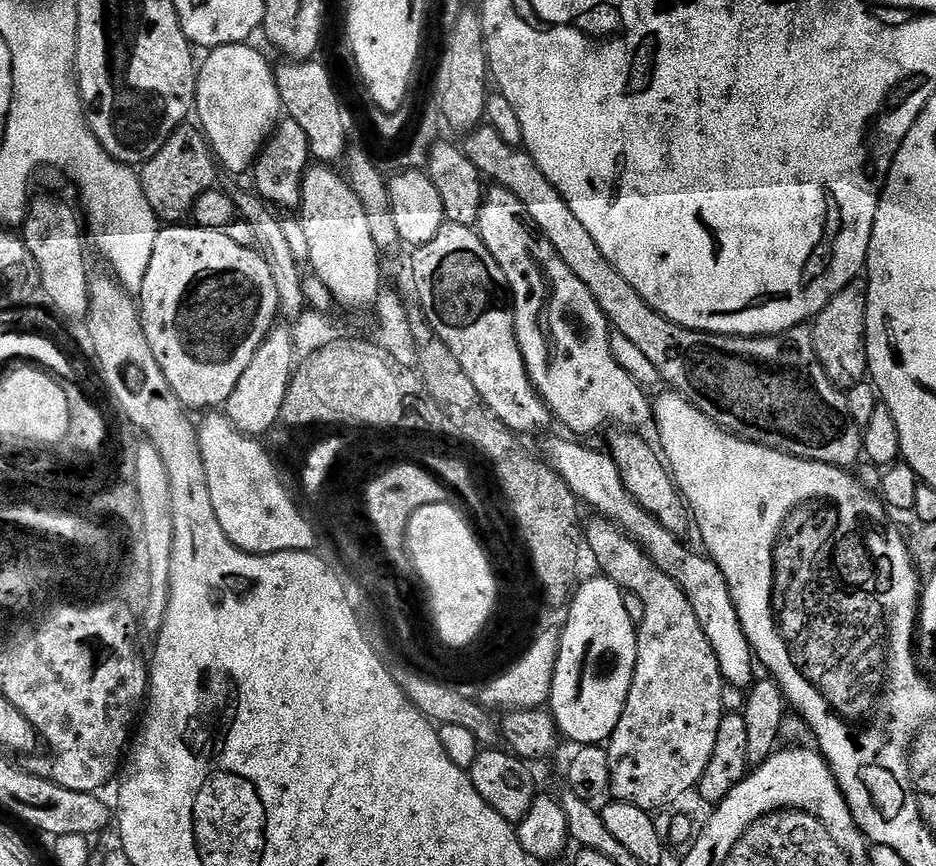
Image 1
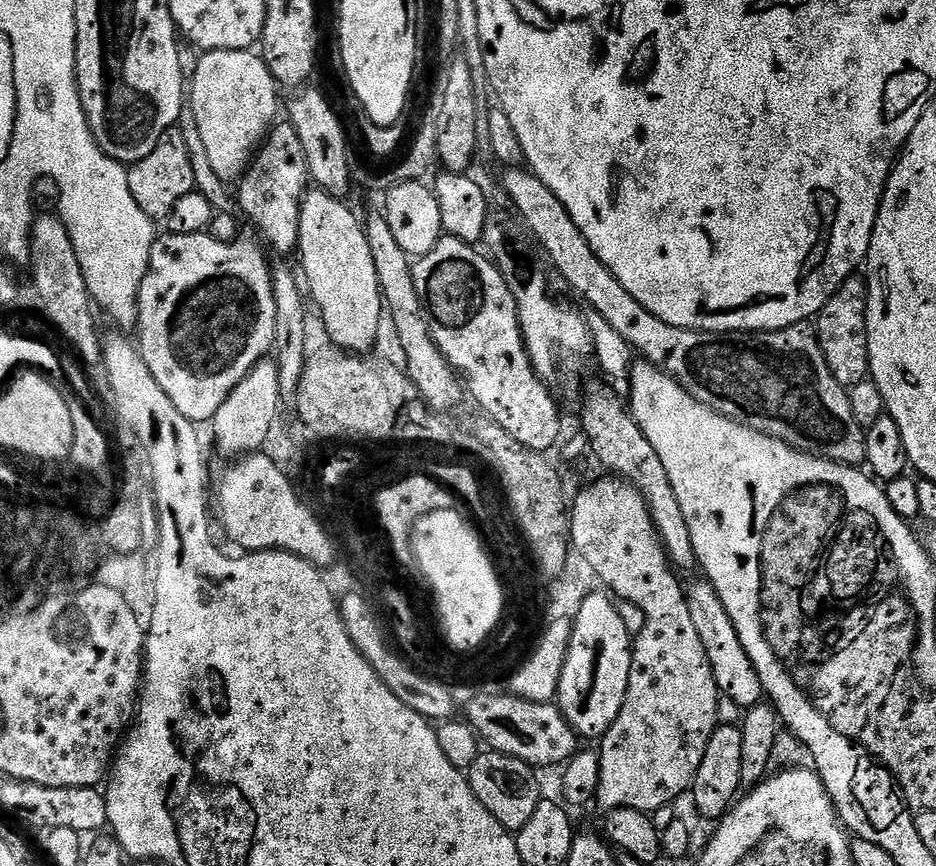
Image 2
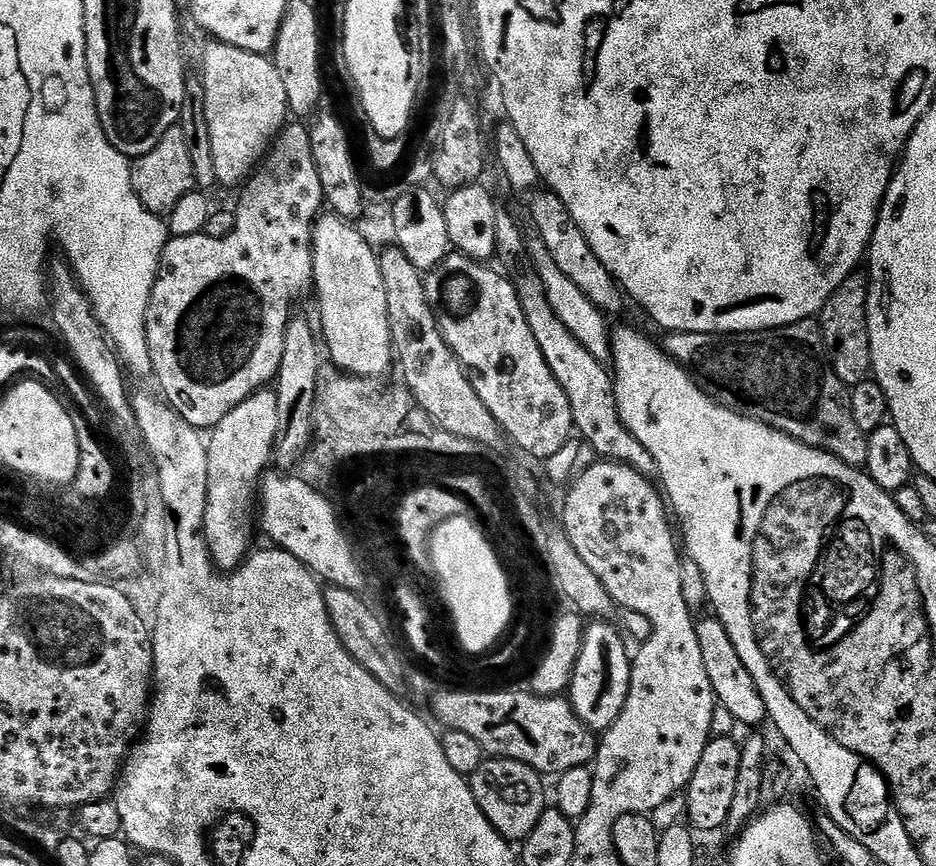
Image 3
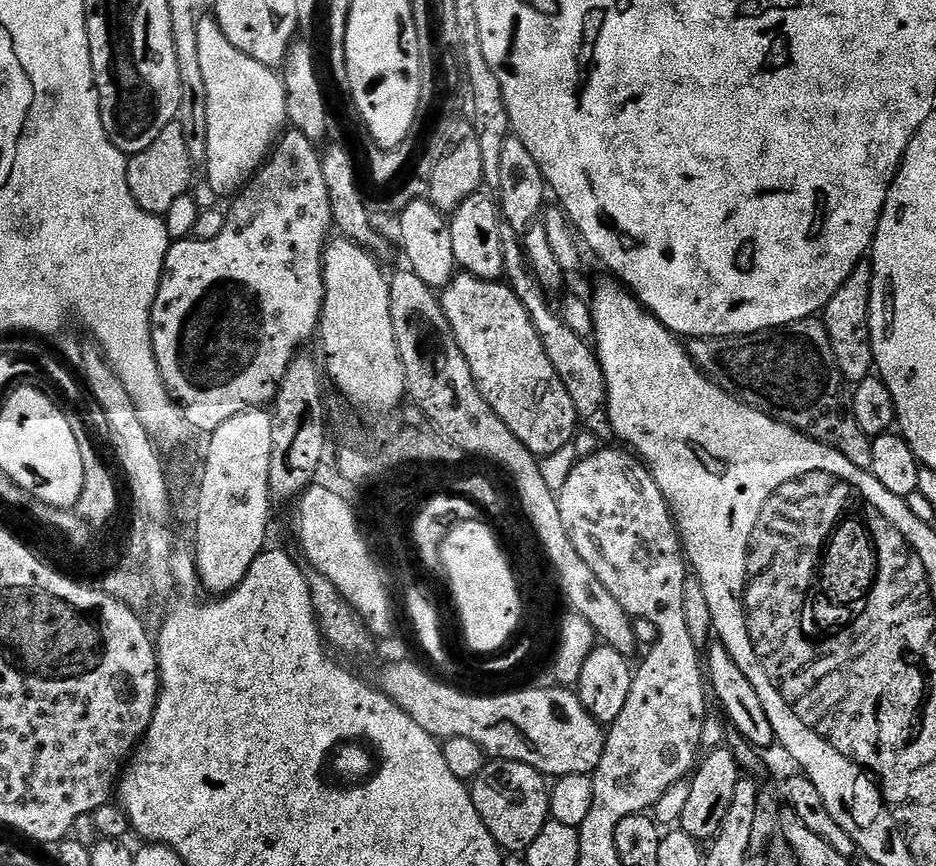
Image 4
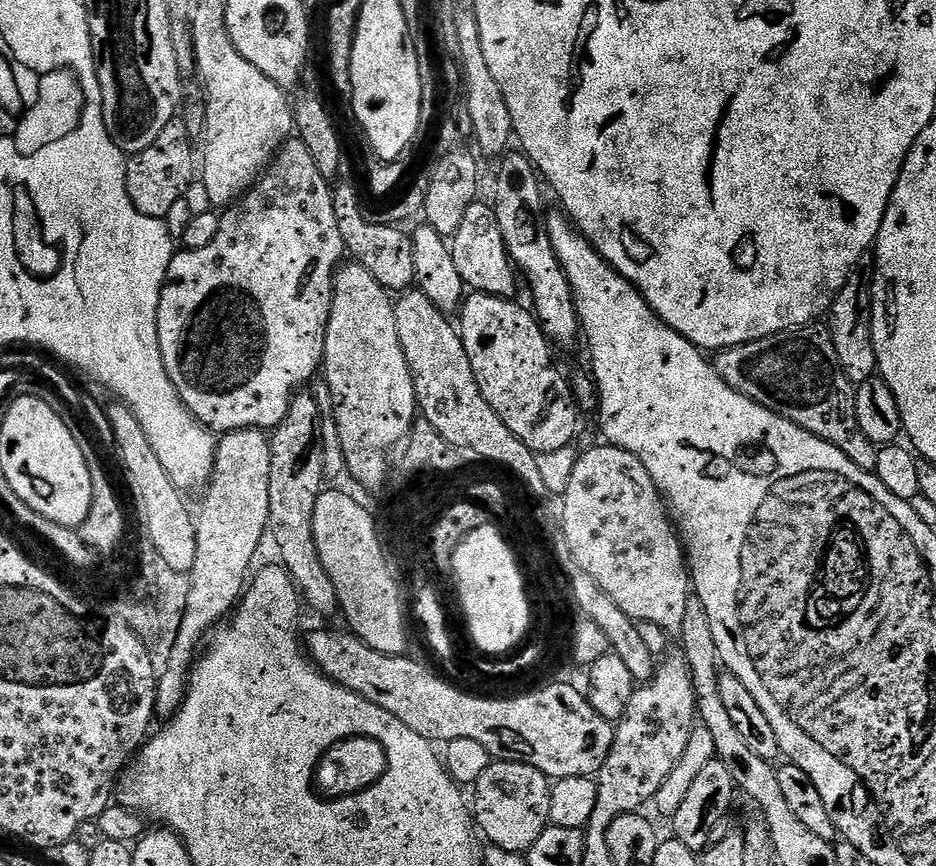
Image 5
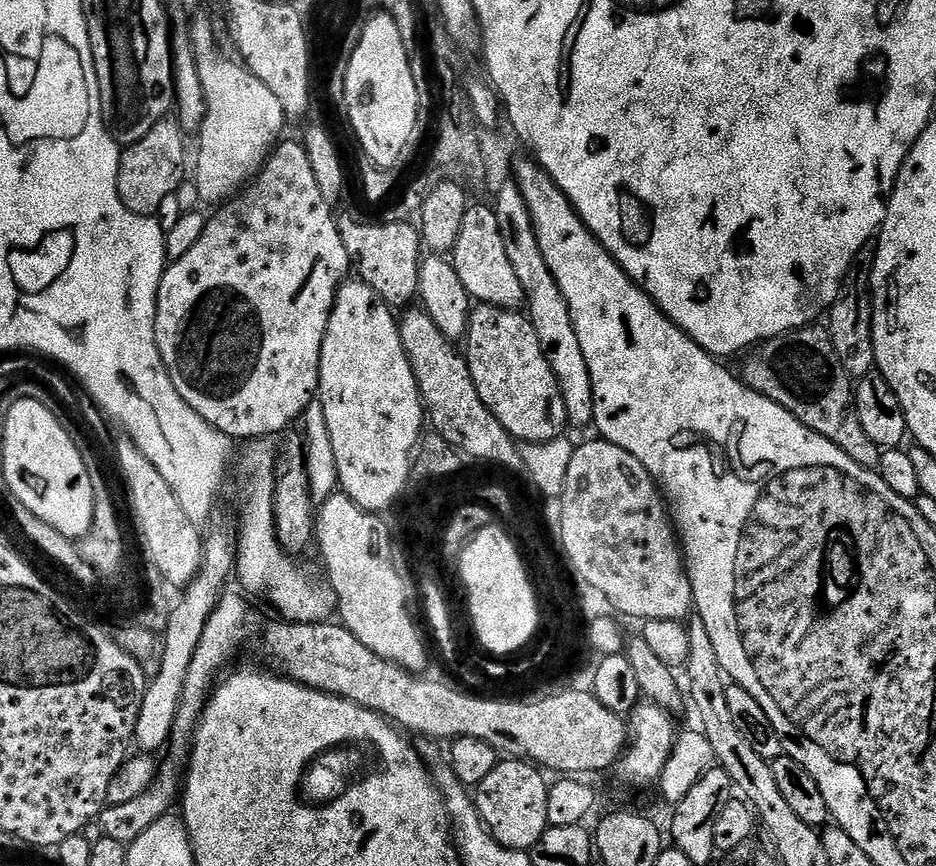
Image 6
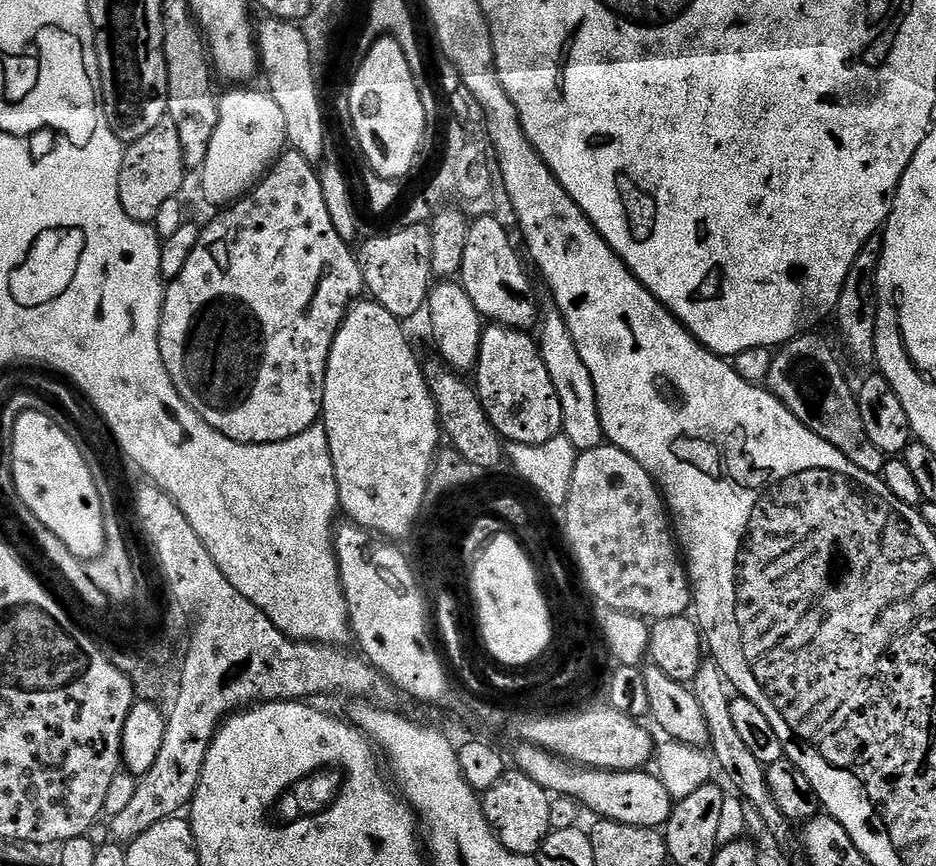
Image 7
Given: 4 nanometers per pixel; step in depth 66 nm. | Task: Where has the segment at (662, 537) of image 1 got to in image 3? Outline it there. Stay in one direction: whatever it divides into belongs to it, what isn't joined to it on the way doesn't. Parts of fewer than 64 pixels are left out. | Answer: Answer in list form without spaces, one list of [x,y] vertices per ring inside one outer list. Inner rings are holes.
[[[708,614],[696,620],[696,633],[710,686],[714,686],[717,705],[730,710],[737,725],[765,723],[768,720],[768,711],[762,702],[762,694],[758,694],[758,686],[754,678],[750,678],[750,670],[746,670],[742,658],[738,658],[738,650],[734,650],[734,642],[730,640],[726,626],[722,626],[722,622],[715,615]]]

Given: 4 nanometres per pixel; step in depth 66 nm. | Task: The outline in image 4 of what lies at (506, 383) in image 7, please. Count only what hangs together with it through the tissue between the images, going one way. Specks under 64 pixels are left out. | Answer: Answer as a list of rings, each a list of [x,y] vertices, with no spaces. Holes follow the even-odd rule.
[[[457,274],[439,293],[440,305],[452,327],[454,338],[470,362],[482,398],[506,422],[518,442],[543,458],[576,440],[578,421],[574,402],[554,370],[554,362],[546,358],[542,338],[534,330],[526,306],[500,280],[483,280],[477,276]]]

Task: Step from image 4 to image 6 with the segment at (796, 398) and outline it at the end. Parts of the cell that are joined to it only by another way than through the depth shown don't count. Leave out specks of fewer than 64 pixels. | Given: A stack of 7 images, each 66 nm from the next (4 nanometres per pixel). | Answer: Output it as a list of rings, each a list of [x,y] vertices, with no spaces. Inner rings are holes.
[[[827,327],[798,328],[785,336],[764,341],[747,356],[742,379],[748,387],[790,410],[798,422],[834,442],[834,446],[838,446],[846,458],[858,462],[860,468],[879,469],[882,449],[870,442],[866,430],[862,430],[862,422],[858,422],[854,380],[846,374],[842,362],[838,362]]]

